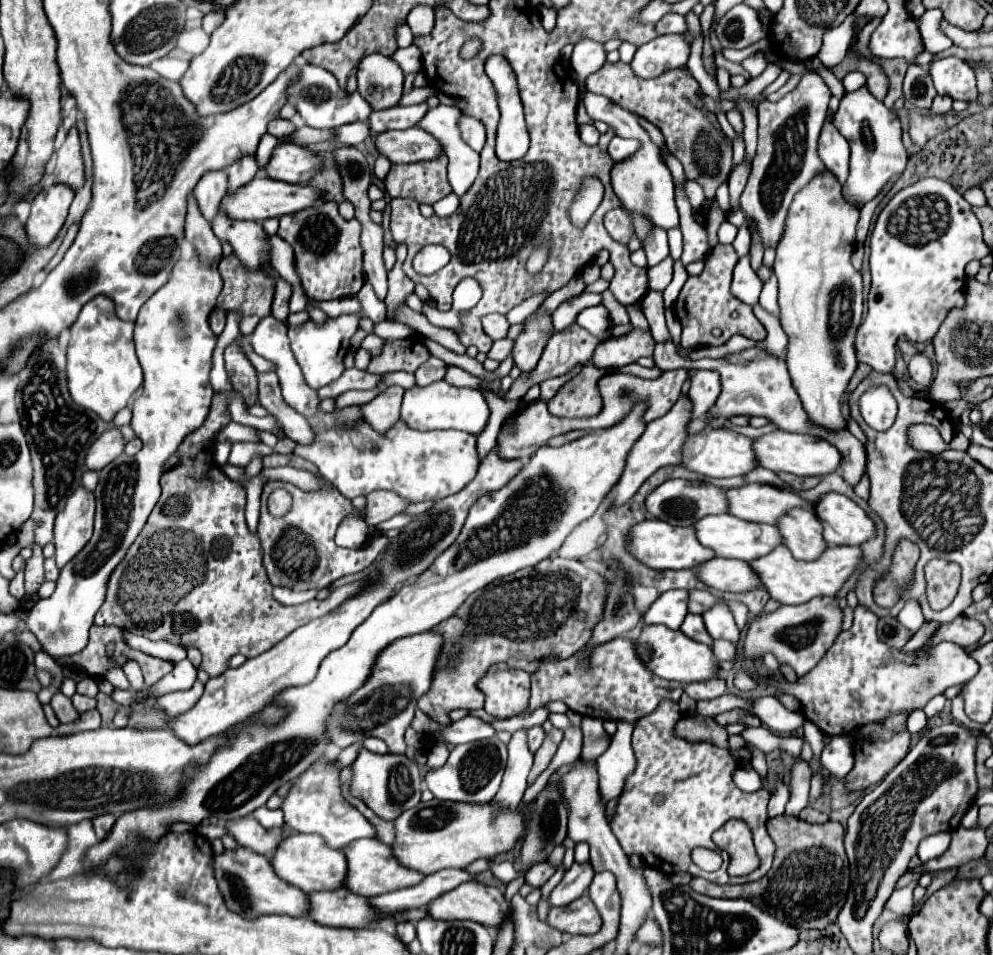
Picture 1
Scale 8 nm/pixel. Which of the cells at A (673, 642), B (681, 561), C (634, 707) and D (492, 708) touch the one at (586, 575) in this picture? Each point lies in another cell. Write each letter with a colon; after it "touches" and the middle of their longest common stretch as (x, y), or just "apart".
A: apart
B: apart
C: touches (552, 661)
D: touches (489, 670)

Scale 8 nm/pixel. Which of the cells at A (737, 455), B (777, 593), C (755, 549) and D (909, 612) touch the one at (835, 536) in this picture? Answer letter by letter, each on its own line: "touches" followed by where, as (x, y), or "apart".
A: apart
B: touches (843, 545)
C: apart
D: apart

